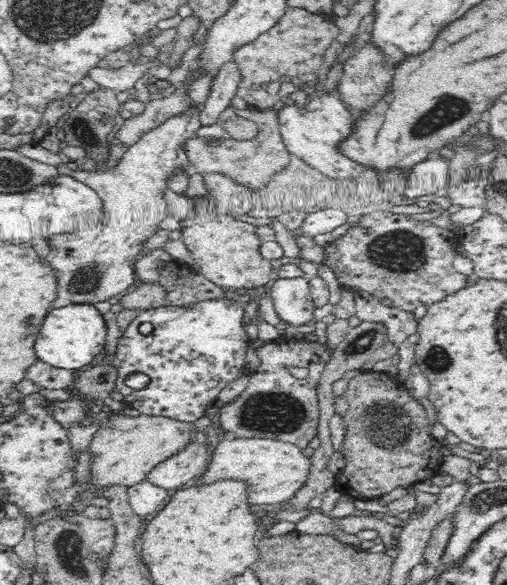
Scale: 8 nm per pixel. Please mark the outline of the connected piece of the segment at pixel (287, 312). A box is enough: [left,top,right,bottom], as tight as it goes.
[271,277,317,330]

